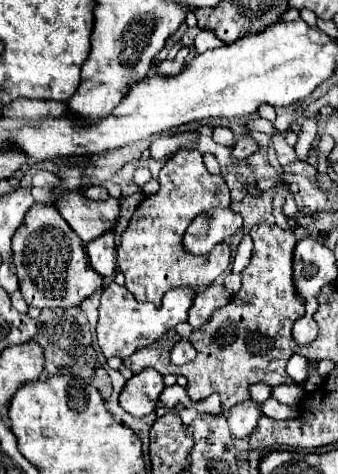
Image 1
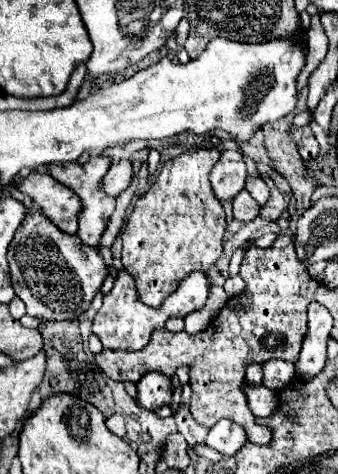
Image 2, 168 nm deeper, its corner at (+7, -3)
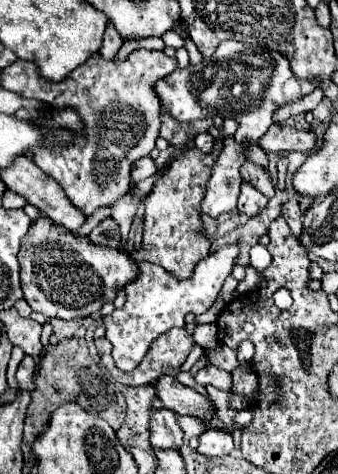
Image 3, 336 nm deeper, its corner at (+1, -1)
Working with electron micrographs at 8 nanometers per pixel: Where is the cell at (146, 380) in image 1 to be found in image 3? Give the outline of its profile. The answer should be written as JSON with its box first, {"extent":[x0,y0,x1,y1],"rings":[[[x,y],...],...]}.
{"extent":[156,375,214,421],"rings":[[[164,375],[156,381],[156,397],[162,401],[162,405],[170,411],[176,411],[178,415],[196,415],[204,421],[214,419],[214,407],[210,399],[202,397],[194,389],[178,383],[174,377]]]}

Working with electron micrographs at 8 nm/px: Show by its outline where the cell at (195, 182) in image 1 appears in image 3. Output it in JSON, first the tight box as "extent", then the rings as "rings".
{"extent":[128,139,220,281],"rings":[[[220,139],[214,141],[214,149],[210,153],[202,153],[198,147],[188,149],[178,159],[174,159],[170,167],[162,173],[162,177],[154,183],[150,195],[146,197],[142,245],[128,251],[134,261],[154,263],[178,281],[186,281],[192,277],[196,263],[212,253],[212,243],[206,237],[200,203],[206,195],[206,185],[210,181],[214,161],[218,161],[220,151]]]}

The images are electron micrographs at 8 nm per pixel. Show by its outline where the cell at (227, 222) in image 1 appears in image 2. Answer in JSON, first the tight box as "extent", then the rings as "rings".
{"extent":[234,189,260,221],"rings":[[[242,189],[236,197],[234,197],[234,219],[236,221],[252,221],[260,211],[260,205],[250,197],[250,193],[246,189]]]}

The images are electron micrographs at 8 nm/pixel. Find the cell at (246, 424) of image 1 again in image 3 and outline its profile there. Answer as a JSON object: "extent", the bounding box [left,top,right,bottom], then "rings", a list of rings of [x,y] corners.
{"extent":[198,427,234,457],"rings":[[[212,427],[200,435],[198,453],[206,457],[222,457],[222,455],[228,455],[232,449],[234,449],[234,437],[230,431]]]}

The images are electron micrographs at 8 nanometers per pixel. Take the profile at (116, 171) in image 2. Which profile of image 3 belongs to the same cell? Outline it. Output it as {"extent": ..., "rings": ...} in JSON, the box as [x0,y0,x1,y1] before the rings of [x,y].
{"extent":[130,157,158,185],"rings":[[[142,157],[142,159],[134,161],[134,167],[132,167],[132,171],[130,171],[130,181],[132,181],[132,185],[136,185],[136,183],[152,177],[156,171],[158,171],[158,169],[156,169],[154,159]]]}

